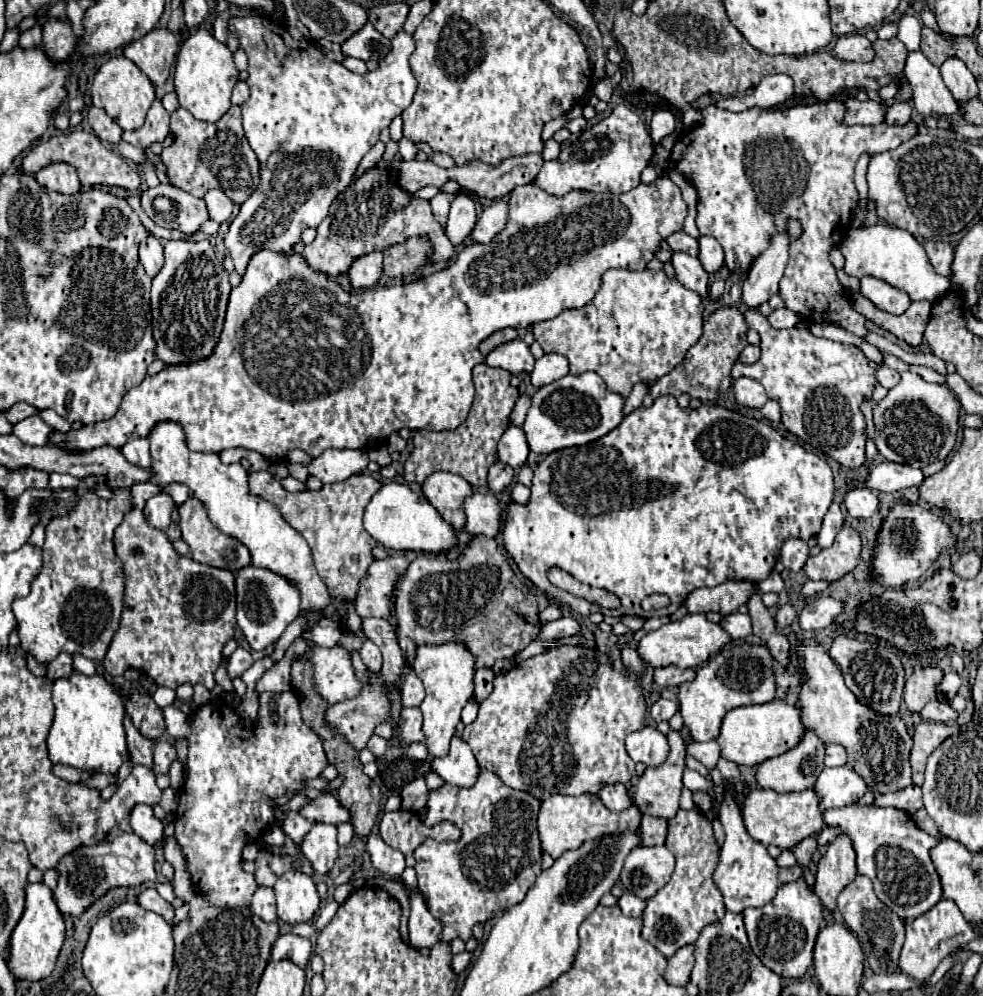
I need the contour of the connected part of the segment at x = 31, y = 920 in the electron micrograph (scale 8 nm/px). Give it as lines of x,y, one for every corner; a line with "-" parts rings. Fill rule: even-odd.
43,882
27,884
25,892
27,892
25,912
11,936
9,970
19,980
41,980
49,976
51,970
55,968
59,950
65,940
65,922
63,922
63,914
55,904
53,890
49,886
45,886

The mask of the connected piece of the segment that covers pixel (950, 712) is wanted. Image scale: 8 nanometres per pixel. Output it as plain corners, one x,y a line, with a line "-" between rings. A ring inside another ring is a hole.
939,700
929,702
921,712
921,718
935,720
935,722
951,722
951,720
957,720
957,716
959,712
955,712
949,702
939,702

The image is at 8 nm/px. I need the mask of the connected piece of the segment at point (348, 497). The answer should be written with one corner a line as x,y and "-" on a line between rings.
251,472
249,476
251,492
275,504
287,524
299,530
309,542
317,574
325,582
329,594
337,600
355,600
359,580
373,562
371,548
377,542
363,528
363,510
379,486
381,484
373,476
353,474
343,482
325,484
321,490
303,490
291,494
269,472

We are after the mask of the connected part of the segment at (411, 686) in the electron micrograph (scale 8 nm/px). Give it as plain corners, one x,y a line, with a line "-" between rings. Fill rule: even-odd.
411,670
407,672
407,678
405,678
405,684
401,688
401,702
403,706
419,706
425,698
425,688
423,688
423,682
417,678
417,674

